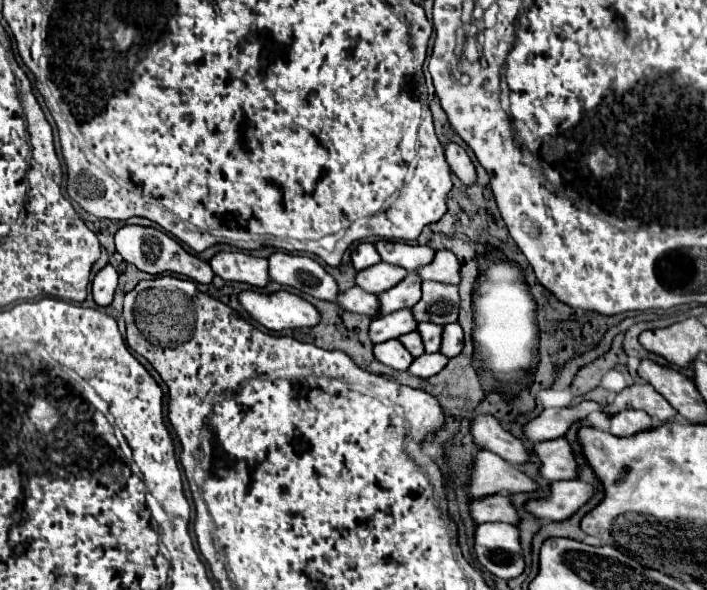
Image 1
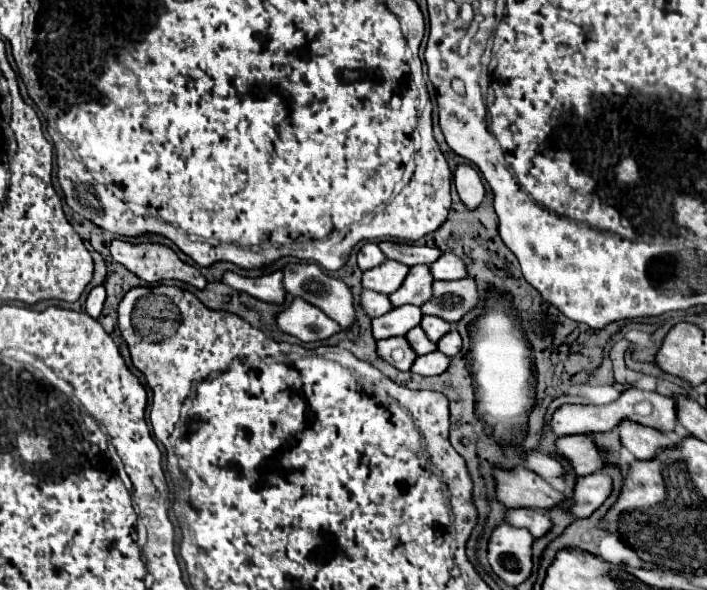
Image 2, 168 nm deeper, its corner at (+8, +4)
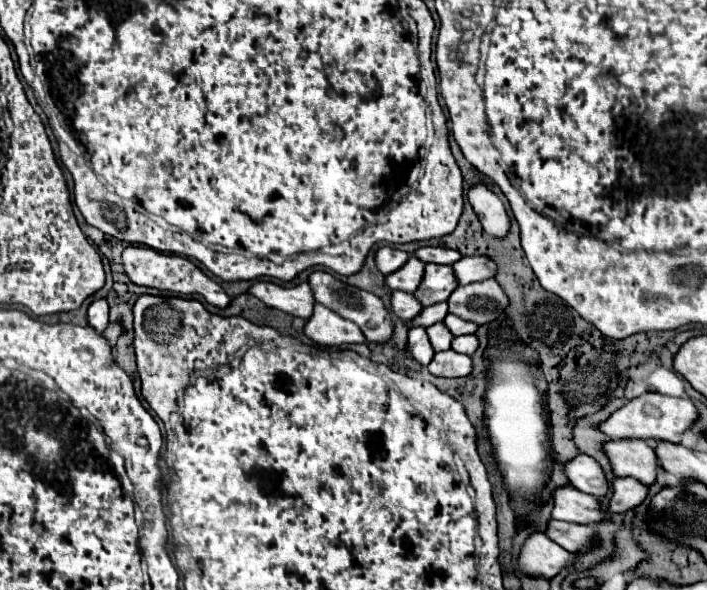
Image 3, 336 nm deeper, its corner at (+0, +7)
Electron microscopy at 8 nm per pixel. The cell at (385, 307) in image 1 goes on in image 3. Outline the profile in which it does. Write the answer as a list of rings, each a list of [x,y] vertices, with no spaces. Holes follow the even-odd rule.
[[[425,264],[425,276],[421,280],[421,288],[413,292],[423,306],[431,306],[437,302],[445,302],[449,294],[457,288],[457,280],[451,266],[441,264]]]

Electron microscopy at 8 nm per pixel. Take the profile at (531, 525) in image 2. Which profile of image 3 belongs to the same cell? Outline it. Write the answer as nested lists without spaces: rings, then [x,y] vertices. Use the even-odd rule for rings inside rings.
[[[549,520],[545,534],[557,542],[567,552],[579,552],[585,550],[587,544],[595,538],[595,530],[591,526],[581,524],[569,524],[561,520]]]

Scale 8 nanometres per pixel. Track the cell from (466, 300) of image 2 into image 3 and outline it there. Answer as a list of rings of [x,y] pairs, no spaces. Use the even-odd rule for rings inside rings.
[[[495,280],[457,286],[449,296],[449,312],[475,324],[487,324],[503,316],[507,296]]]

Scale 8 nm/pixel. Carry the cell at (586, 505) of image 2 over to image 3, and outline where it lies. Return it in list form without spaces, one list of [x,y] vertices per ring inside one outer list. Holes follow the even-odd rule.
[[[615,478],[613,480],[613,496],[609,500],[609,512],[627,512],[643,502],[647,496],[647,488],[635,478]]]

